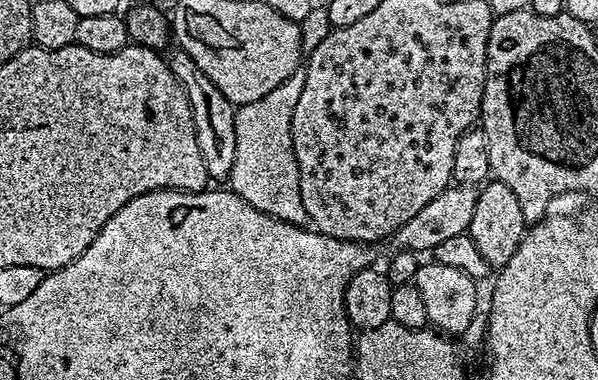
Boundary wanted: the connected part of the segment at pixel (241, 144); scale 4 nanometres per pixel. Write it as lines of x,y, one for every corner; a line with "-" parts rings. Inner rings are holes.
304,74
290,75
270,95
240,105
236,111
236,155
230,174
230,185
241,197
264,213
297,223
305,220
304,196
300,190
301,168
294,151
292,120
294,107
302,96

